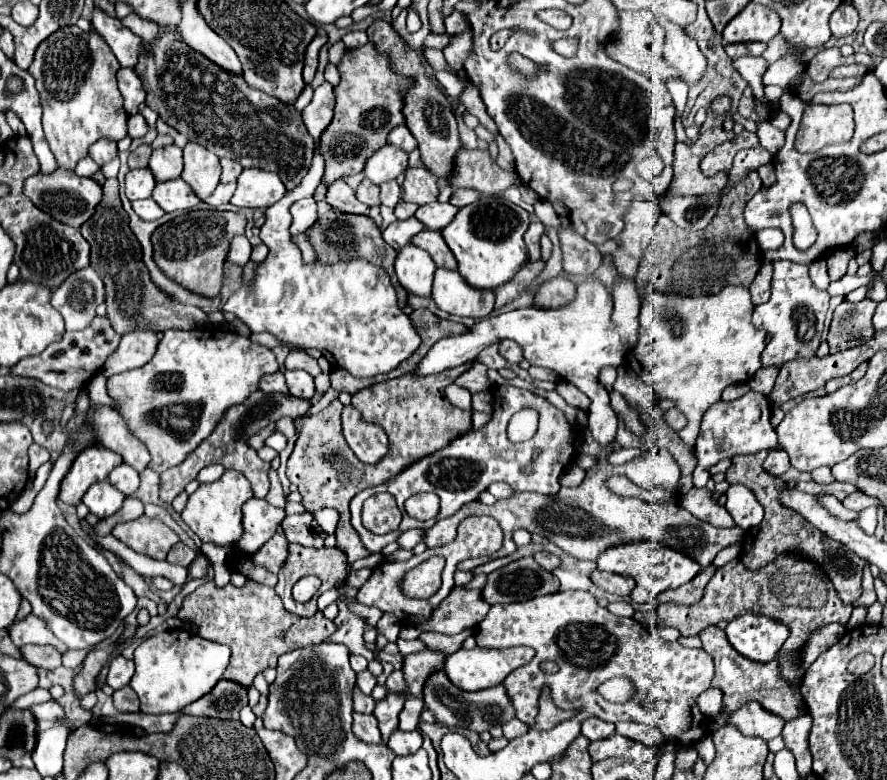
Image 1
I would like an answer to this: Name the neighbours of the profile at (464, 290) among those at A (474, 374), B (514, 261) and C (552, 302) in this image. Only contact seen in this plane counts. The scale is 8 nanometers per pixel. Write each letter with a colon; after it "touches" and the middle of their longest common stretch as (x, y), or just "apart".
A: apart
B: touches (470, 284)
C: apart

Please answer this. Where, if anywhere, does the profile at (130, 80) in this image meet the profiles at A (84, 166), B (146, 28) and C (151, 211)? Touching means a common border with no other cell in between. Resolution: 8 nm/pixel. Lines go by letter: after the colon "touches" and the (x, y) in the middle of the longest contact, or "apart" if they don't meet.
A: apart
B: apart
C: apart

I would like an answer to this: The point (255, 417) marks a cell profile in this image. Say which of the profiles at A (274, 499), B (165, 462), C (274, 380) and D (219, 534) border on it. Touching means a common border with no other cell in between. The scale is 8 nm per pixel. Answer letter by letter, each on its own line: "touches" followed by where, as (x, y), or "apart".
A: touches (269, 482)
B: touches (211, 432)
C: touches (275, 393)
D: touches (243, 476)

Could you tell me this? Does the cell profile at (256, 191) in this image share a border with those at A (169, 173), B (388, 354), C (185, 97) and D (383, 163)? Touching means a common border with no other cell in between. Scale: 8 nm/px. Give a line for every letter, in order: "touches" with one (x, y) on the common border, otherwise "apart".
A: apart
B: touches (277, 201)
C: touches (271, 172)
D: apart

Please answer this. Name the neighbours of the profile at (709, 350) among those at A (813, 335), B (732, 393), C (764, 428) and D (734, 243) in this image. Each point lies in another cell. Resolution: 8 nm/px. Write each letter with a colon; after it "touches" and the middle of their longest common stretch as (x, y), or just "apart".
A: touches (754, 324)
B: touches (731, 385)
C: touches (701, 421)
D: touches (690, 295)

